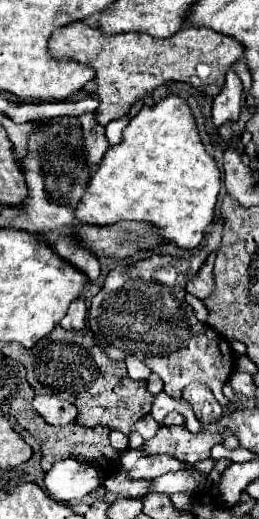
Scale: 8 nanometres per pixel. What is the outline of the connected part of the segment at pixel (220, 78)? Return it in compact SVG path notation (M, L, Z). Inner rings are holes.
M82 20L58 28L50 38L50 52L54 58L70 58L84 62L96 70L98 100L96 120L106 126L110 120L126 116L134 102L150 96L160 84L182 80L200 88L206 96L216 96L226 82L226 72L242 58L242 44L232 36L222 36L212 28L184 26L176 36L158 40L140 32L102 34L100 28L88 26ZM196 74L201 82L194 82Z

